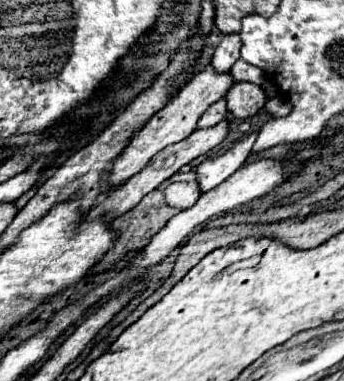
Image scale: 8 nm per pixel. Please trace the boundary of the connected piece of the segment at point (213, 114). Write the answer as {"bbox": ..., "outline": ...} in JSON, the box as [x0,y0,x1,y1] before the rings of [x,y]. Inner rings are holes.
{"bbox":[198,99,228,129],"outline":[[[220,99],[218,103],[210,105],[210,107],[206,109],[206,113],[202,113],[202,117],[198,119],[198,127],[200,127],[200,129],[204,129],[204,127],[212,127],[212,125],[224,121],[226,115],[228,115],[226,99]]]}

